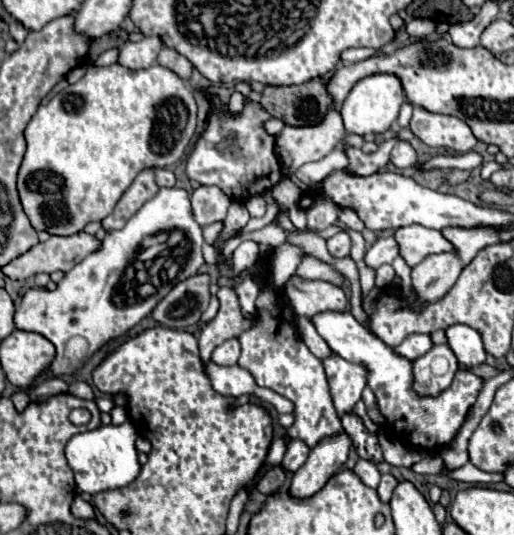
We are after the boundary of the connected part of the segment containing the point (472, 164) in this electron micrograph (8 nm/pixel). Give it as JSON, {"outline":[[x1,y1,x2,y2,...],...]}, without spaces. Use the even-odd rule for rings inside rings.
{"outline":[[478,152,454,154,454,156,434,156,422,164,422,170,432,168,458,168,458,170,472,170,482,166,482,156]]}

